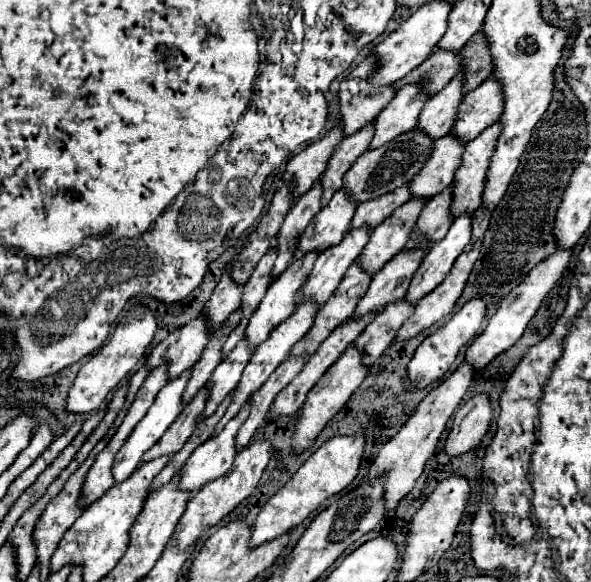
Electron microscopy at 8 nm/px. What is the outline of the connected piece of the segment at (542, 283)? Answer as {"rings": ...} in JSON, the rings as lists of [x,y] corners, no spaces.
{"rings":[[[558,249],[558,251],[552,253],[546,261],[542,261],[536,269],[532,269],[532,271],[526,275],[526,279],[524,279],[518,287],[514,287],[514,289],[508,293],[508,297],[502,299],[502,303],[500,303],[498,311],[492,315],[488,327],[470,343],[470,347],[468,347],[466,353],[464,353],[464,361],[470,363],[476,373],[482,371],[482,369],[486,369],[490,361],[494,361],[498,355],[506,353],[506,351],[524,335],[526,325],[530,323],[530,319],[532,319],[534,313],[538,311],[540,303],[544,301],[544,297],[548,295],[548,291],[556,285],[556,281],[562,277],[562,271],[566,269],[570,255],[572,255],[570,249],[568,249],[568,251]]]}

